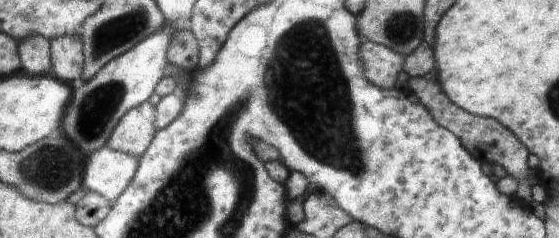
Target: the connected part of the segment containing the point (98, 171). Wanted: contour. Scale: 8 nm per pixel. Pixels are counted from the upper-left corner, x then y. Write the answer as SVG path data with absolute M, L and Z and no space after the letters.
M103 146L87 158L84 183L90 191L101 193L115 203L136 176L139 160L136 156Z

